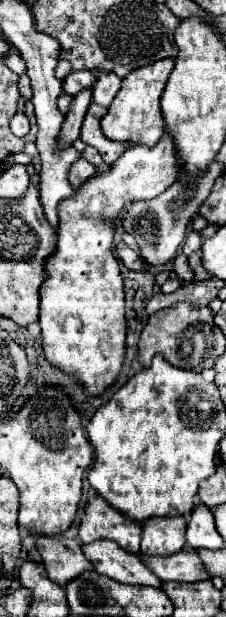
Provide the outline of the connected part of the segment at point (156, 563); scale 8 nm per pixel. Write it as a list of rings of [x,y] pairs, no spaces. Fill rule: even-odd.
[[[188,548],[180,550],[180,554],[168,556],[168,558],[148,558],[148,556],[140,556],[140,560],[164,582],[174,580],[174,582],[198,582],[198,580],[206,580],[210,578],[210,574],[206,572],[206,568],[202,566],[196,550]]]

